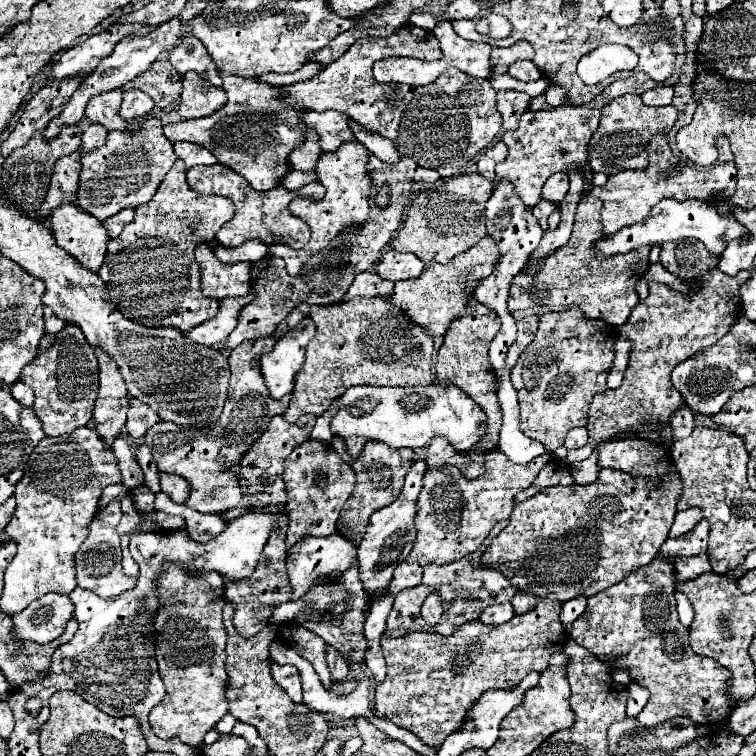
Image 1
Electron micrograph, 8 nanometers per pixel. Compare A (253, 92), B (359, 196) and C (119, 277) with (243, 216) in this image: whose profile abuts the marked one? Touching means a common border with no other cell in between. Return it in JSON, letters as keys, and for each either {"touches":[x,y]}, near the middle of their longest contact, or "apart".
{"A":{"touches":[245,179]},"B":{"touches":[300,218]},"C":{"touches":[212,194]}}

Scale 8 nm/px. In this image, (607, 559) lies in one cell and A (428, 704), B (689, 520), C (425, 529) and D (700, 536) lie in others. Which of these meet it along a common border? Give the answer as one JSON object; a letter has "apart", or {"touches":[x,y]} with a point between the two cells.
{"A":{"touches":[552,599]},"B":{"touches":[673,519]},"C":{"touches":[511,511]},"D":{"touches":[662,543]}}

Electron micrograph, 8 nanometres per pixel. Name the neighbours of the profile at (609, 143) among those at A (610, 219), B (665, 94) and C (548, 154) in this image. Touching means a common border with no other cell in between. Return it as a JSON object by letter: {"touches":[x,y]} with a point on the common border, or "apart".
{"A":{"touches":[632,168]},"B":{"touches":[653,105]},"C":{"touches":[598,122]}}

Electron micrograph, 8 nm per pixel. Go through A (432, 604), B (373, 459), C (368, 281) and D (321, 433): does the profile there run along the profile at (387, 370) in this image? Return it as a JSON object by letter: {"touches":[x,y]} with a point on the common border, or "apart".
{"A":"apart","B":"apart","C":{"touches":[367,296]},"D":{"touches":[328,406]}}

